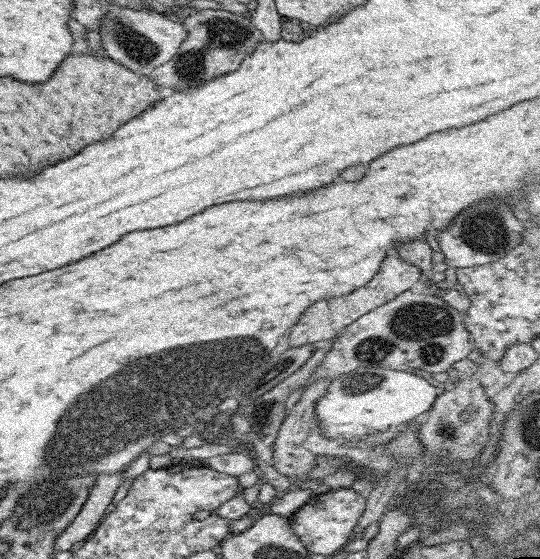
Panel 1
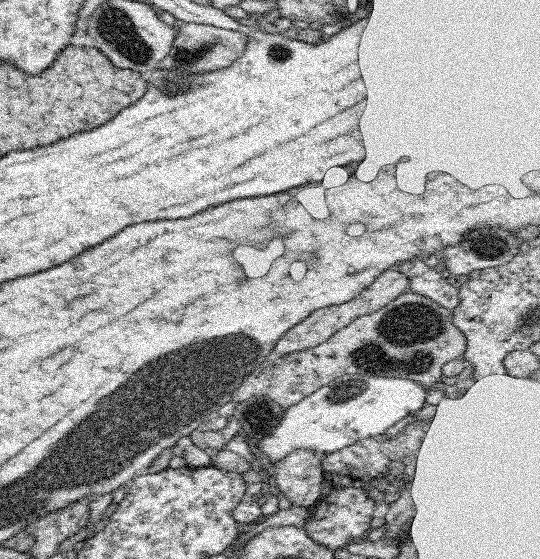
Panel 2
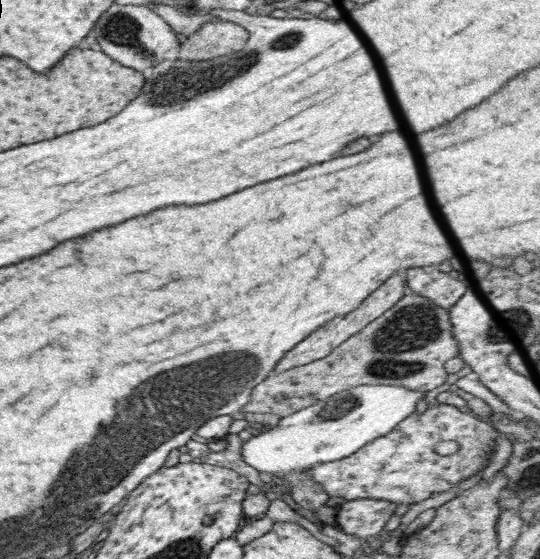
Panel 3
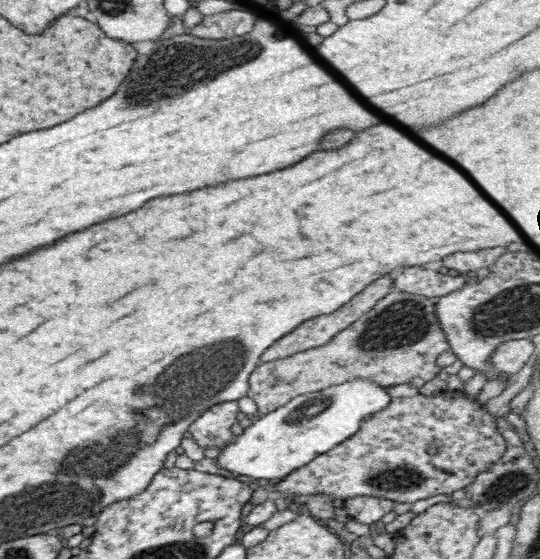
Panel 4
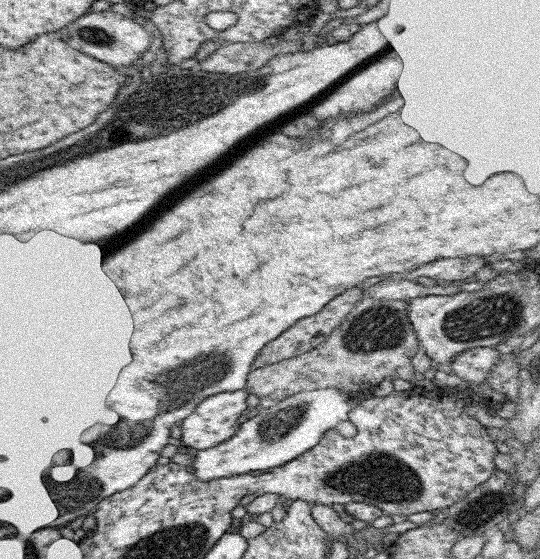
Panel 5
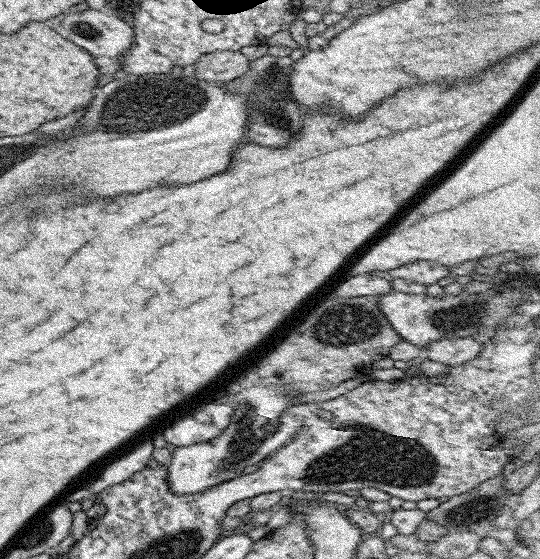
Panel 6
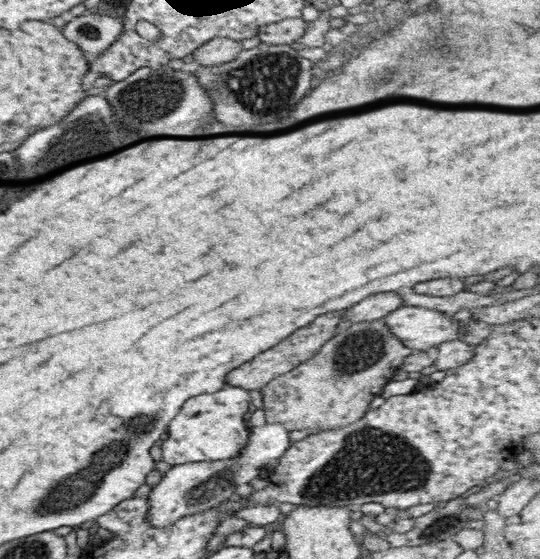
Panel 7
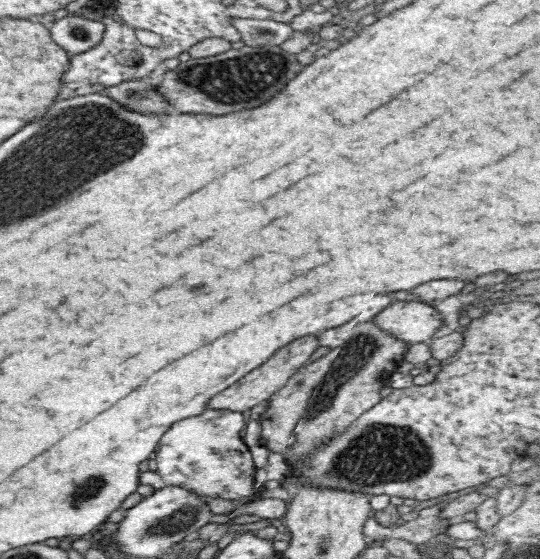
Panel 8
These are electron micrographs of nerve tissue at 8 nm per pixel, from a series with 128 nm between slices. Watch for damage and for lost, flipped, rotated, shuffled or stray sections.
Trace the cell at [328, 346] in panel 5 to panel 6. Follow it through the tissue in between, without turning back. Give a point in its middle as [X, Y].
[347, 332]

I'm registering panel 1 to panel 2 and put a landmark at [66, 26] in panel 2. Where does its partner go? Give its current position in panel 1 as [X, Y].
[63, 24]

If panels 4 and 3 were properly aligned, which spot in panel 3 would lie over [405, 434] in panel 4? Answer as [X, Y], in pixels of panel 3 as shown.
[412, 441]

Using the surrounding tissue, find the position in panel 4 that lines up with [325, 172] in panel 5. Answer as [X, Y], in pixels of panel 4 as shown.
[350, 167]

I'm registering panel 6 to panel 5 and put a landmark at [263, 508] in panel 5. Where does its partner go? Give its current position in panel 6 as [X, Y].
[263, 505]

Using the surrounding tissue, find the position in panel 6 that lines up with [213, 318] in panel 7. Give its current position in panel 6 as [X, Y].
[214, 335]

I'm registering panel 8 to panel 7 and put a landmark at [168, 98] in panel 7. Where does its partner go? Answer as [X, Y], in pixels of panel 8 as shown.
[161, 98]

